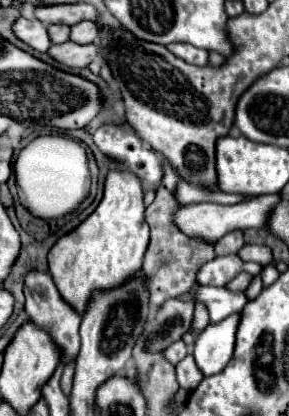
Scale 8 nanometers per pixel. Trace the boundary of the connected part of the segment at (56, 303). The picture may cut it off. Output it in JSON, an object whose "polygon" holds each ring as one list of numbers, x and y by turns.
{"polygon":[[29,269,25,275,25,299,27,299,25,309,27,309,29,319,33,323,37,323,39,327,47,329,49,335,53,337,53,341,61,347,61,351,63,351,61,361,67,363,67,361,75,359,79,353,79,323,81,323,82,317,69,303,63,301,51,275,45,271,39,271,39,269]]}

